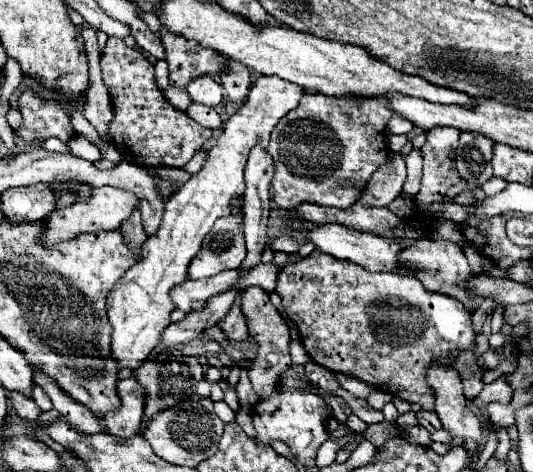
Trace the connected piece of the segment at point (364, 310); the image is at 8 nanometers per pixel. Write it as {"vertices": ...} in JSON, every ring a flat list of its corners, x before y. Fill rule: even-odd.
{"vertices":[[315,250,311,256,283,268,275,292,281,296,289,318,297,324,301,344,311,360,331,372,357,376,377,390,433,410,435,396,425,382,429,362,449,350,463,350,461,364,455,364,455,368,461,374,465,398,475,398,483,388,481,376,485,372,477,368,473,354,471,314,455,298,425,292,421,282,411,276,373,274,349,260,337,260]]}

